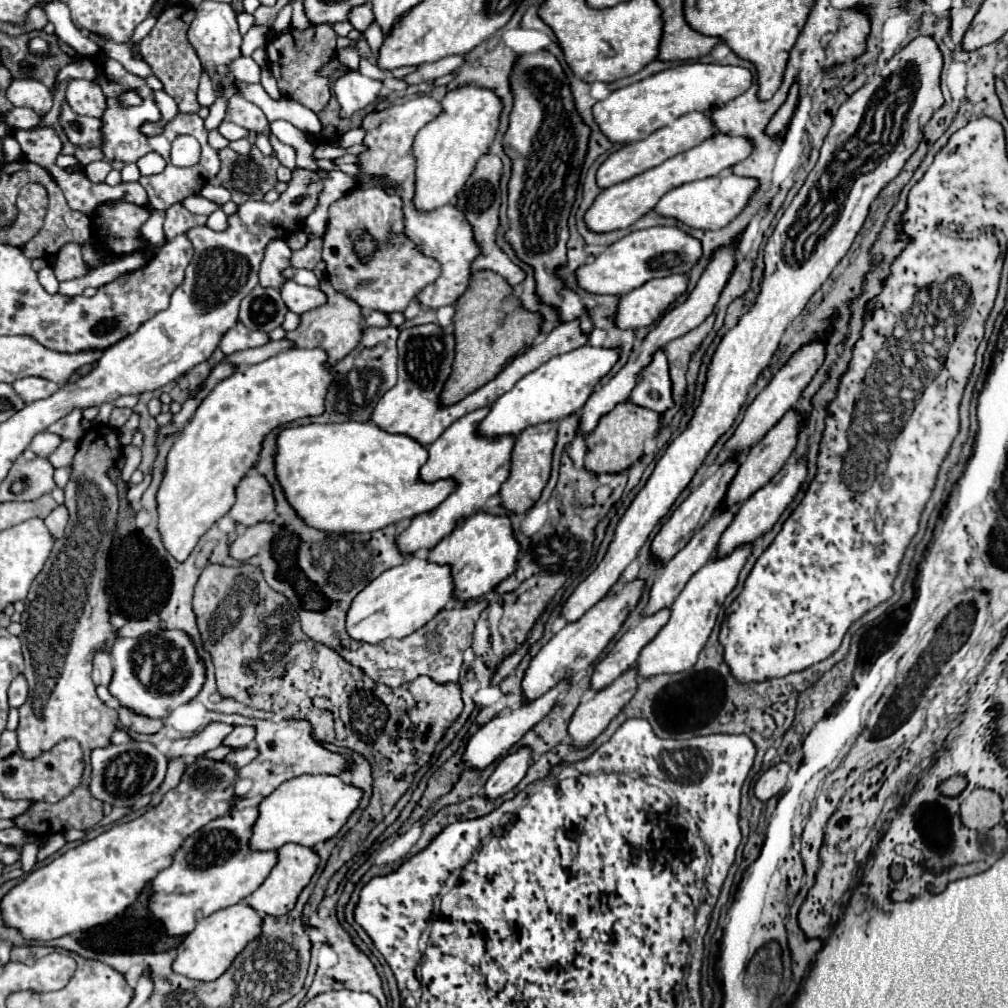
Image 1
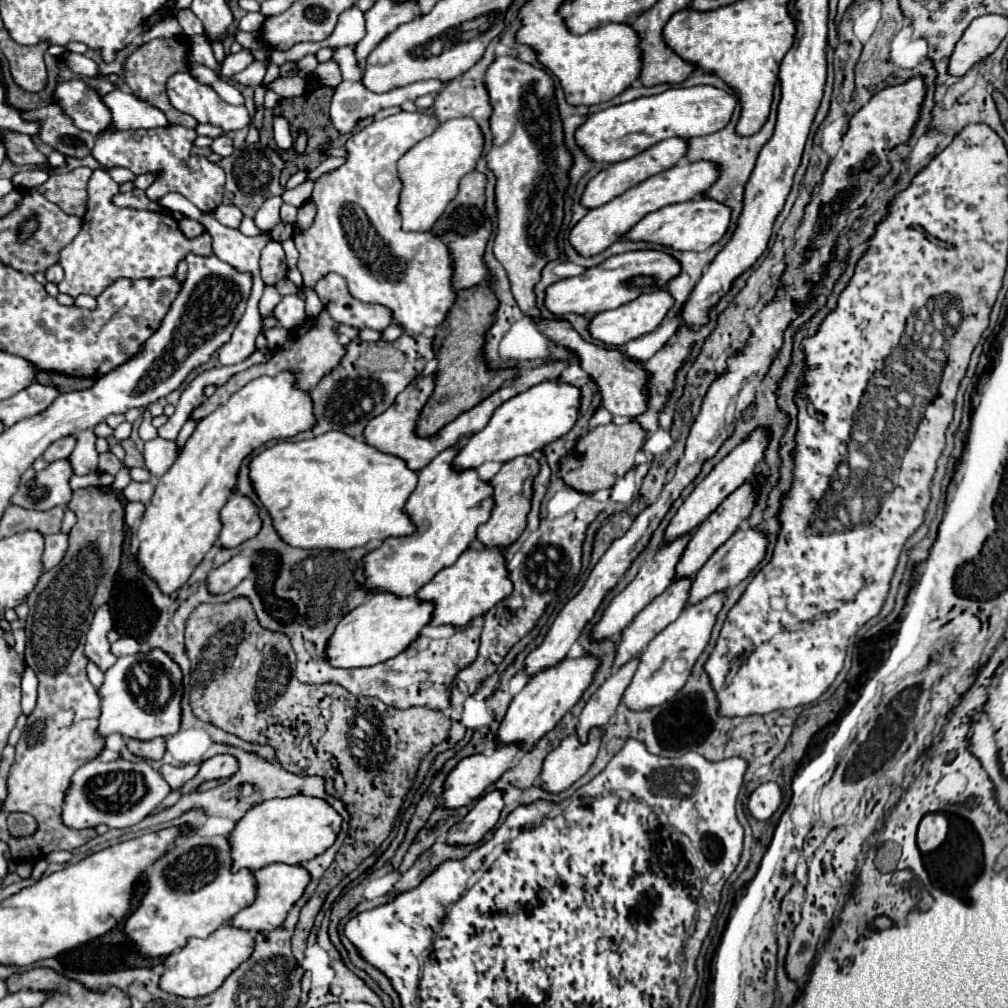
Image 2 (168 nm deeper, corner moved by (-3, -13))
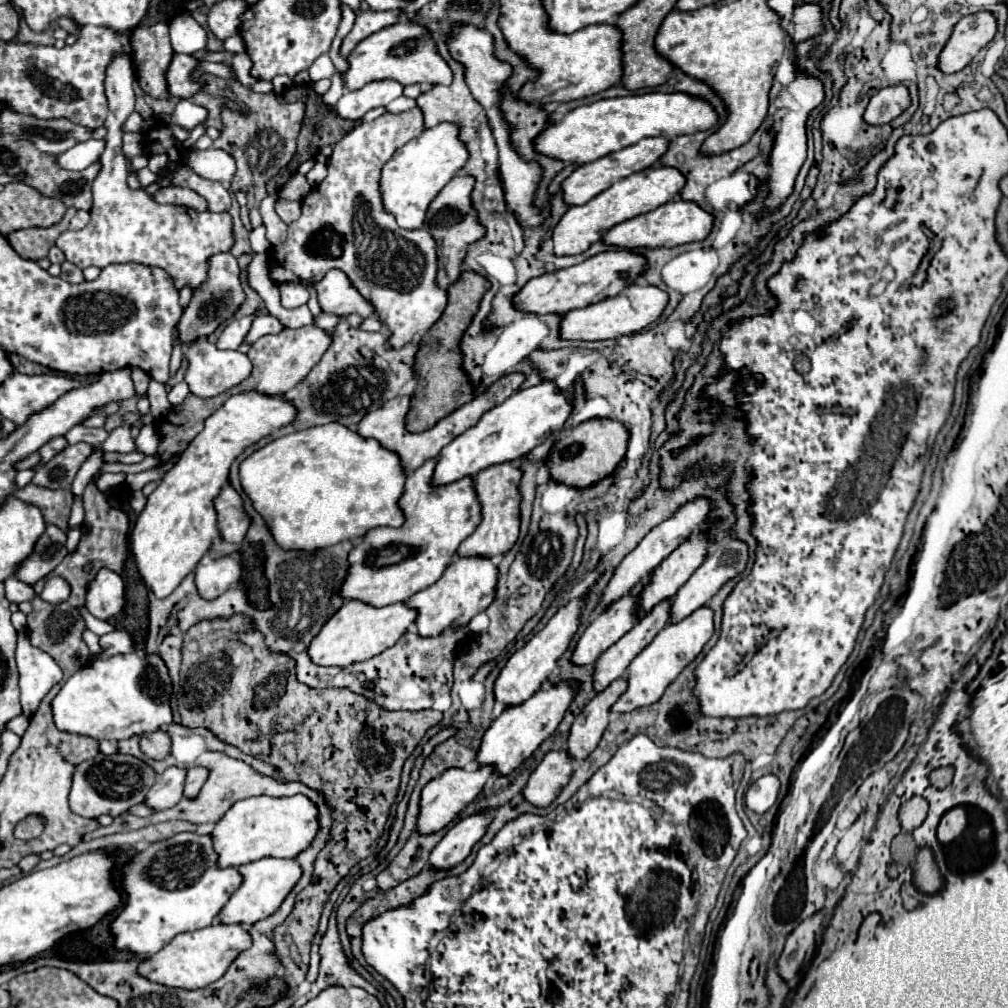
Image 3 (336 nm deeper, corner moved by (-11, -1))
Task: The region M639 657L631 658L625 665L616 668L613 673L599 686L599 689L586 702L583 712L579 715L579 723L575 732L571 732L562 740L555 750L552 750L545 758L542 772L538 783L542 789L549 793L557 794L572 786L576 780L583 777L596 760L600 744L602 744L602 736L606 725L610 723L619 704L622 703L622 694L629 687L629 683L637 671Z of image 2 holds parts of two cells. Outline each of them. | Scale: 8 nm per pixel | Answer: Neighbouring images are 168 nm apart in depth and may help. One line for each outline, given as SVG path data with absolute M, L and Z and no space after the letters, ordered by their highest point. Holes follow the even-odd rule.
M634 657L616 668L586 702L575 731L581 742L587 741L589 730L594 727L605 728L616 715L616 710L622 703L622 694L629 687L634 671L637 671L638 661L639 657Z
M604 727L592 728L585 743L579 740L575 732L567 735L545 758L537 781L542 789L557 794L583 777L596 760L604 731Z

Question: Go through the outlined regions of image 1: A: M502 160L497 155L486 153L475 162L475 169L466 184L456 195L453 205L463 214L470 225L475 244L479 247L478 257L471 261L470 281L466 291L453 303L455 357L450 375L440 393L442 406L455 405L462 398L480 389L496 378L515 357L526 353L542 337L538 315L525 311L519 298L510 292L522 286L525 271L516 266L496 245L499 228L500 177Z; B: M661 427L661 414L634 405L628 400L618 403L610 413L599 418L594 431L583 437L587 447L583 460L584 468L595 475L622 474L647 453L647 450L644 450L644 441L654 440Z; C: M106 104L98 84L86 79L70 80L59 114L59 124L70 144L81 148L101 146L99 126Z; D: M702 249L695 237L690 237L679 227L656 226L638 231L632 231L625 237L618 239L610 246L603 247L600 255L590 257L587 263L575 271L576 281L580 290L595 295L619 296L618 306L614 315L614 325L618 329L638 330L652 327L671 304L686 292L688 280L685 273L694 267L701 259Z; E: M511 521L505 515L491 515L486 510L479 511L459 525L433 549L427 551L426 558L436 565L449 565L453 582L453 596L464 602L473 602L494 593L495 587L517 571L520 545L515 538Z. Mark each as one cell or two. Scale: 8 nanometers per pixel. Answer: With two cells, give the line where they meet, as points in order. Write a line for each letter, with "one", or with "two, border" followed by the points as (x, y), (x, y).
A: two, border (472, 271), (474, 269), (486, 269), (496, 272), (513, 289)
B: one
C: two, border (65, 100), (75, 113), (94, 116), (100, 119)
D: two, border (684, 274), (674, 273), (650, 279), (619, 296)
E: one

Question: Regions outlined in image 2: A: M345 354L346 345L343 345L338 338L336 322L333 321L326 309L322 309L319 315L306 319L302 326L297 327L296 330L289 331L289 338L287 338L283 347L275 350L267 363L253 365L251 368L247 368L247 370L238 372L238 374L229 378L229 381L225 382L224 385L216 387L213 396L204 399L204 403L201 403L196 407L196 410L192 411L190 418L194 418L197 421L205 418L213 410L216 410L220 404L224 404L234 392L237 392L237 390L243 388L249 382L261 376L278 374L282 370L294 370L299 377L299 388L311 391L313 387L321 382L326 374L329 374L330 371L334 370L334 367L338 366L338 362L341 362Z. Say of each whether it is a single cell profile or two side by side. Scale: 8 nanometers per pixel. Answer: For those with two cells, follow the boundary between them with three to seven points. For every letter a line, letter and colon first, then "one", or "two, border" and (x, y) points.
A: one

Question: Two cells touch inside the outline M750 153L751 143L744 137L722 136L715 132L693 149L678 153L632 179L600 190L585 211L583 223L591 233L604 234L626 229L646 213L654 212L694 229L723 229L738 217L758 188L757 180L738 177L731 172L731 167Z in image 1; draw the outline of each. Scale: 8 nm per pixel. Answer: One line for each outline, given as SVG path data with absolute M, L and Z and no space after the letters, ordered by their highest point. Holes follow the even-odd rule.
M715 132L712 137L705 139L693 149L678 153L657 167L652 167L632 179L600 190L590 208L585 211L583 223L591 233L596 234L626 229L646 213L653 212L656 203L668 191L672 191L684 183L715 177L720 172L731 170L731 167L746 159L750 153L751 143L744 137L722 136L722 134Z
M725 170L715 177L684 183L676 189L668 191L656 203L653 212L657 216L678 220L678 222L694 229L723 229L743 211L758 185L758 181L755 179L738 177L731 170Z

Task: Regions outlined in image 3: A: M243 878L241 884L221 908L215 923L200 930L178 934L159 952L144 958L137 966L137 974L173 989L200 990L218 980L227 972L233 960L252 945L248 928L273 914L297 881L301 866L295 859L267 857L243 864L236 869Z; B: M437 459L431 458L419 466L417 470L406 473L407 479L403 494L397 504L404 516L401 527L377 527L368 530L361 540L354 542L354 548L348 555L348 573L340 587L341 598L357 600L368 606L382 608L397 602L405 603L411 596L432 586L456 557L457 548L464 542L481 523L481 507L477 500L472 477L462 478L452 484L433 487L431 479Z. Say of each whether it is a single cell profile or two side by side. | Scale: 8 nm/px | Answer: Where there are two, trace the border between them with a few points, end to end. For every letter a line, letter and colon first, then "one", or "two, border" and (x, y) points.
A: two, border (216, 921), (220, 923), (240, 923), (247, 928)
B: one

